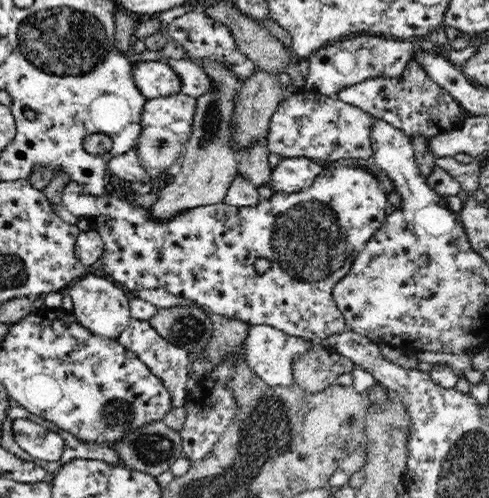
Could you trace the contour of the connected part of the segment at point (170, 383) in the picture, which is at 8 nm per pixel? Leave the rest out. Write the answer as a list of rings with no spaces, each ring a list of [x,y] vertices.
[[[133,319],[126,330],[118,336],[120,344],[130,348],[140,360],[147,365],[156,375],[162,377],[163,383],[174,395],[174,406],[178,408],[185,404],[186,381],[188,380],[189,352],[170,344],[165,338],[157,333],[157,330],[148,322]]]

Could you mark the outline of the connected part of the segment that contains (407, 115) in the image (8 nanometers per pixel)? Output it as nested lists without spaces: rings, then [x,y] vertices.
[[[411,59],[406,64],[404,73],[400,74],[400,76],[394,78],[384,78],[383,76],[370,78],[364,82],[346,87],[335,97],[361,108],[375,118],[388,121],[392,126],[403,130],[410,138],[419,137],[420,135],[432,138],[439,134],[459,129],[469,116],[468,112],[447,90],[444,90],[439,84],[431,80],[415,59]]]

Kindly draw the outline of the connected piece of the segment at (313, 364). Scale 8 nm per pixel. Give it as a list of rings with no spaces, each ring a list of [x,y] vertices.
[[[312,340],[316,350],[298,356],[294,360],[294,384],[304,390],[315,393],[323,391],[335,384],[337,378],[344,373],[350,373],[355,364],[333,347],[325,350],[324,341]]]

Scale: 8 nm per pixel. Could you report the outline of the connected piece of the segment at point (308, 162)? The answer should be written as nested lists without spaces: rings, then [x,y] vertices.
[[[306,157],[280,159],[272,169],[270,188],[276,193],[296,193],[309,188],[323,172],[318,161]]]

